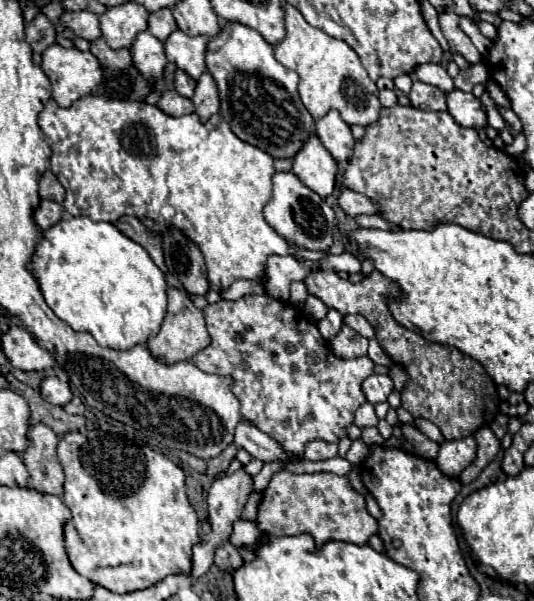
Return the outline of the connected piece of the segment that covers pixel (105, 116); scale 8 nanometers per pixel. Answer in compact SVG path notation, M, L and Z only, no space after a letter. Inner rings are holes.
M88 95L68 109L50 99L40 113L40 127L52 149L50 171L66 189L64 209L72 217L92 217L94 221L116 223L122 215L134 215L174 225L200 247L208 267L208 281L218 291L228 289L238 279L266 283L266 259L270 255L298 254L312 261L324 257L323 251L288 245L288 241L266 223L262 209L272 195L274 159L262 149L240 141L218 113L212 115L208 123L200 123L196 113L170 117L156 105L144 101L114 101ZM164 207L174 211L170 219L162 215Z

